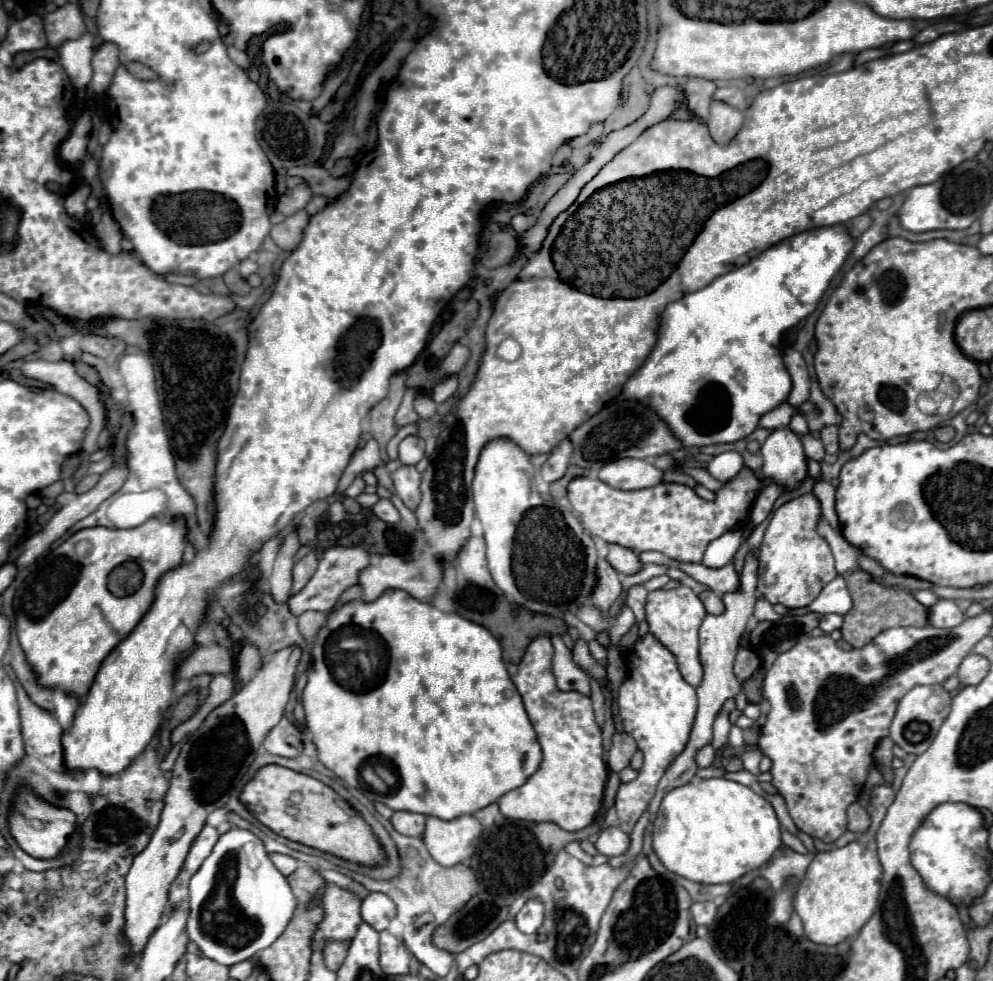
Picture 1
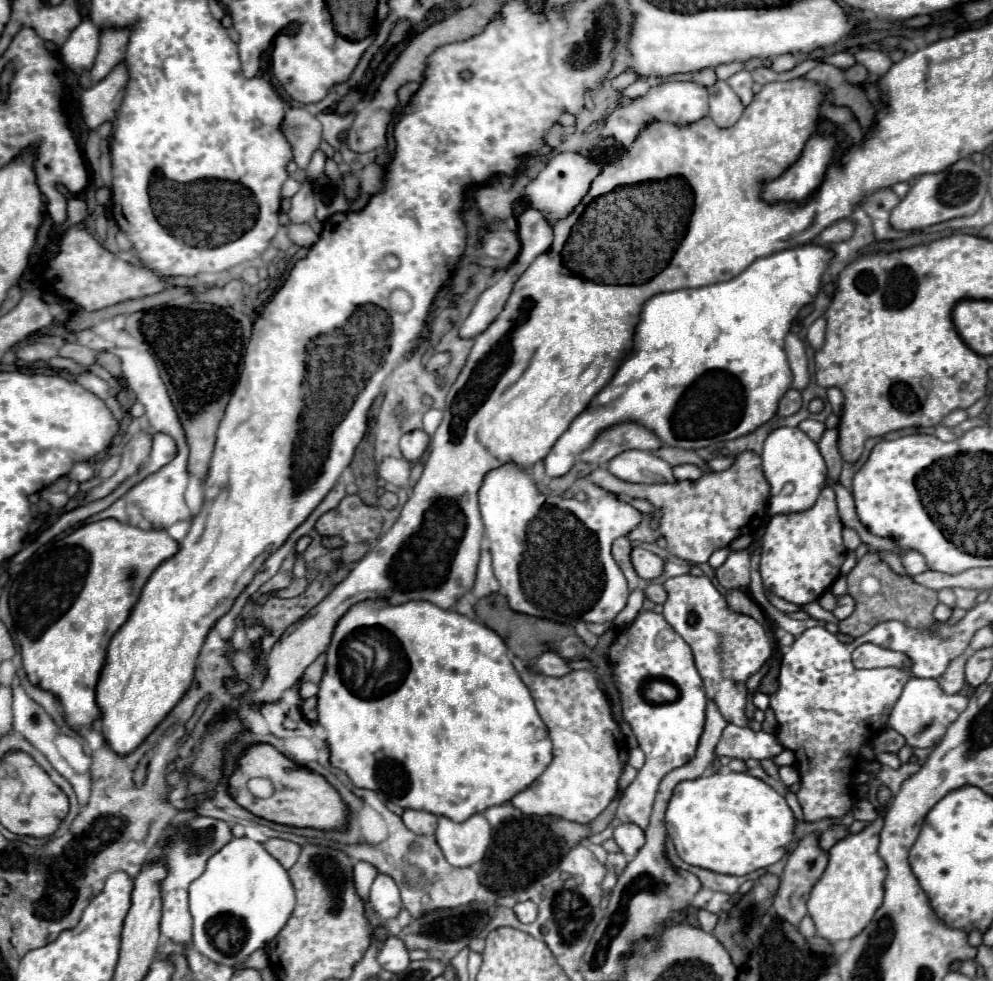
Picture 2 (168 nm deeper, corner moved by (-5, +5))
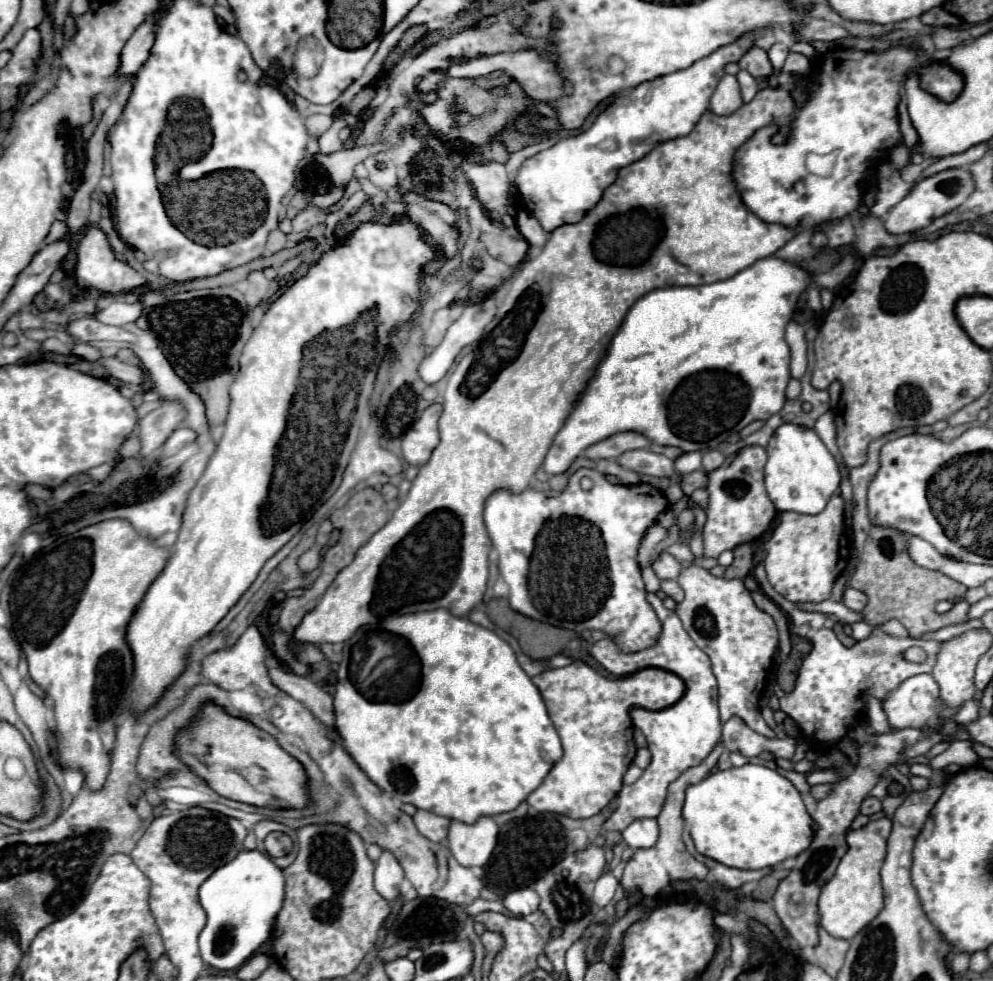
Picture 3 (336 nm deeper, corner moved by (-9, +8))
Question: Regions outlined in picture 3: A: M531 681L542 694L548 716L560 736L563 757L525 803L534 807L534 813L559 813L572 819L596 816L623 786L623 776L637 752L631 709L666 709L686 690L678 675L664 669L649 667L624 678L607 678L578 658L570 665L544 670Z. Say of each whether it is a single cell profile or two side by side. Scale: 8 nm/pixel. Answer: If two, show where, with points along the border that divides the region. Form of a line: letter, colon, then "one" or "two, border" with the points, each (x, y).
A: one

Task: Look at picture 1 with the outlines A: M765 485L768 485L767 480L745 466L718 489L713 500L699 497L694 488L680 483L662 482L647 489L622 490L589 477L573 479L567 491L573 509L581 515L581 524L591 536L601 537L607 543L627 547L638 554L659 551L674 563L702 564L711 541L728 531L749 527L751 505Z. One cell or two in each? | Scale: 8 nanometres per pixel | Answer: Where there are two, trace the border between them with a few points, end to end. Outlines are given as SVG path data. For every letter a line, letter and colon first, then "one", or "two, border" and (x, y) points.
A: one

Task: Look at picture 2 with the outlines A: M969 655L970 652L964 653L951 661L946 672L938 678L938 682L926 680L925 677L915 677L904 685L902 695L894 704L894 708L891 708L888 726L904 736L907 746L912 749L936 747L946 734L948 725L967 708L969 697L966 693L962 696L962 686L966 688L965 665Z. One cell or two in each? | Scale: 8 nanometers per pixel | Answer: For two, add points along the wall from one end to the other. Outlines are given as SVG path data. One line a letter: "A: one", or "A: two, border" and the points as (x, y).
A: two, border (938, 681), (940, 687), (948, 693), (961, 692)

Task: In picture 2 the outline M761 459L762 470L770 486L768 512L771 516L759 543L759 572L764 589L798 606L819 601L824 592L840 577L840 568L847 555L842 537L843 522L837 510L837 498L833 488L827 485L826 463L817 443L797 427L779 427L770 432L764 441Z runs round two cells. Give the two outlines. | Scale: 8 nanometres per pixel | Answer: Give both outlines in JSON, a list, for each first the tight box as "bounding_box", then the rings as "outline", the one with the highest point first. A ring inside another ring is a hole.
[{"bounding_box":[761,427,828,512],"outline":[[[779,427],[770,432],[761,452],[762,470],[769,482],[768,512],[800,512],[813,506],[818,493],[827,486],[828,471],[818,445],[797,427]]]},{"bounding_box":[759,486,847,606],"outline":[[[824,486],[812,507],[800,512],[771,515],[759,543],[759,572],[764,589],[791,604],[802,606],[819,601],[840,577],[847,548],[842,537],[843,522],[832,487]]]}]

